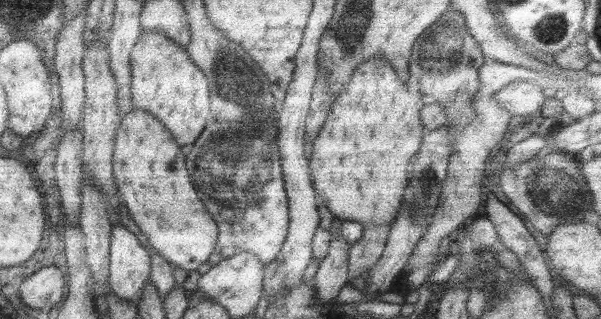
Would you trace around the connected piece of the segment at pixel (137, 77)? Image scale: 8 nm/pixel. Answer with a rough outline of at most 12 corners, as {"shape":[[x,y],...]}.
{"shape":[[141,31],[132,106],[180,146],[211,116],[208,79],[184,48]]}

